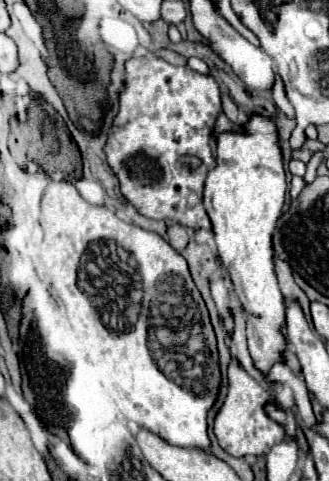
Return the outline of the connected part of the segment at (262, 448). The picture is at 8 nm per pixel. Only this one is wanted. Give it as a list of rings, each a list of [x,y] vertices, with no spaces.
[[[231,364],[229,366],[229,394],[227,394],[225,404],[219,410],[219,414],[215,418],[215,426],[213,426],[215,436],[223,450],[227,450],[231,456],[237,456],[237,458],[243,458],[247,454],[265,456],[267,450],[271,450],[271,446],[285,440],[283,426],[279,426],[275,420],[267,418],[267,414],[263,410],[267,402],[271,402],[269,388],[265,384],[259,384],[257,380],[253,380],[243,370],[243,366]]]

